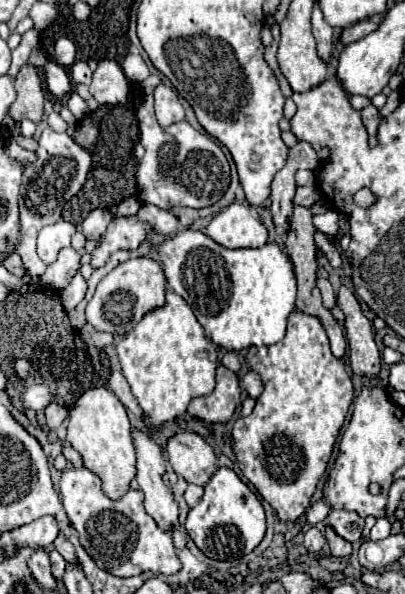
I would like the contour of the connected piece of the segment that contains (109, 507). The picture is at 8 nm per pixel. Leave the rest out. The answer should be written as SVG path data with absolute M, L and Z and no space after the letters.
M87 468L65 470L61 476L59 490L61 490L61 502L65 506L65 512L73 524L73 528L79 532L81 546L87 550L87 554L95 560L95 564L99 568L105 568L109 574L123 576L123 578L139 576L143 572L171 576L171 574L177 574L181 570L181 562L175 554L175 546L173 546L171 536L165 534L163 530L159 530L157 524L153 522L153 518L149 518L149 514L143 508L143 492L141 490L129 488L123 498L111 500L101 488L101 478Z

